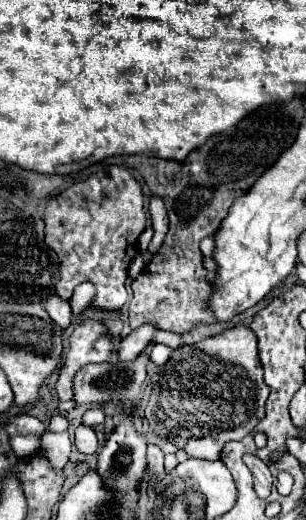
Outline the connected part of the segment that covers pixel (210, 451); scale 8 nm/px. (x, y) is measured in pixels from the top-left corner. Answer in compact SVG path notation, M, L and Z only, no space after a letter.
M234 326L222 334L204 338L198 344L182 346L172 352L168 362L160 366L152 396L146 404L144 418L148 428L158 436L166 438L184 450L190 458L220 460L222 448L226 442L242 440L252 426L264 418L264 406L268 400L270 388L262 378L260 360L256 354L256 334L248 326Z

